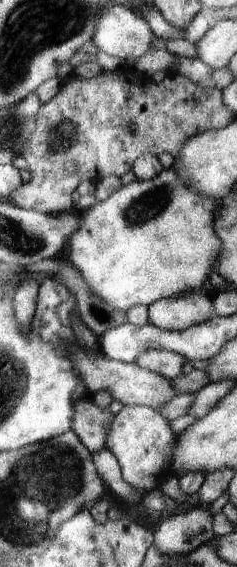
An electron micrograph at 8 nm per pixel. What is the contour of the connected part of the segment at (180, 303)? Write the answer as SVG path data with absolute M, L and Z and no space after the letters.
M194 290L183 295L156 300L148 306L149 320L163 330L185 330L217 315L213 294Z

